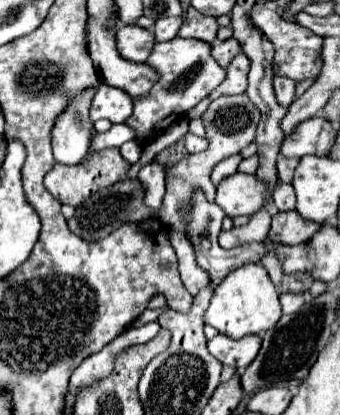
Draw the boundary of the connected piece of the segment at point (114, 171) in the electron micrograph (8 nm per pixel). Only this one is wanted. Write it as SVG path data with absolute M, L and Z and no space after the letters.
M89 139L89 157L79 165L68 166L56 163L55 167L51 169L51 173L45 177L45 187L63 205L79 207L89 195L121 181L125 177L125 173L129 171L129 167L131 167L131 163L123 159L123 155L117 147L107 147L107 149L101 149L101 151L93 151L91 149L91 139Z

